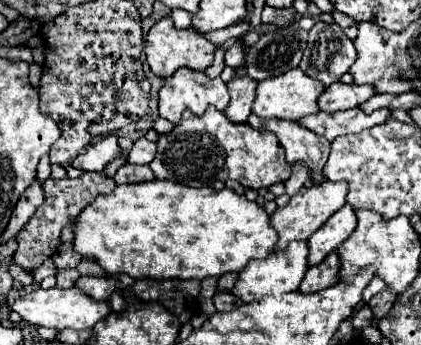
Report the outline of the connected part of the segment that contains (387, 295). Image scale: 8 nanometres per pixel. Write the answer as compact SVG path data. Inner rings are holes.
M386 288L384 292L380 292L380 294L376 294L374 298L370 298L368 306L372 306L372 310L374 310L374 320L372 320L372 324L376 324L384 314L388 314L388 310L390 310L392 304L394 304L394 300L396 300L396 292L390 290L390 288Z

